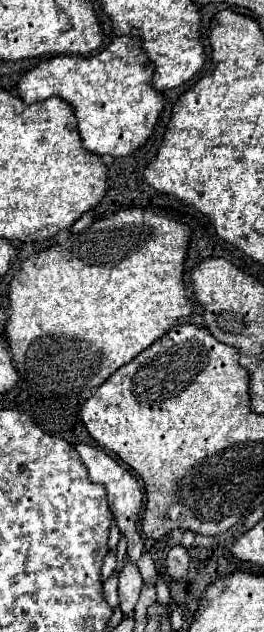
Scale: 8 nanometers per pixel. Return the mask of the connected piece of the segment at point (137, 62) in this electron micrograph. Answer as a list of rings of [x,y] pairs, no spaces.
[[[118,36],[108,48],[102,52],[88,56],[54,56],[50,60],[40,62],[34,70],[30,70],[18,84],[18,94],[24,102],[42,102],[50,96],[60,96],[68,104],[74,106],[78,118],[78,130],[82,136],[84,146],[94,154],[108,154],[108,156],[130,156],[144,142],[152,136],[162,112],[164,112],[164,98],[152,86],[154,62],[142,52],[142,38],[136,36]]]

